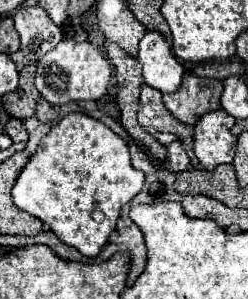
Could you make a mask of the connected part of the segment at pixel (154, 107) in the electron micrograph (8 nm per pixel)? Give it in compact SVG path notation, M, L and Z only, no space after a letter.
M142 85L140 89L140 109L138 109L138 123L148 129L156 129L156 131L166 131L176 135L178 139L186 139L192 137L192 127L180 123L162 103L162 93L156 91L150 85Z

